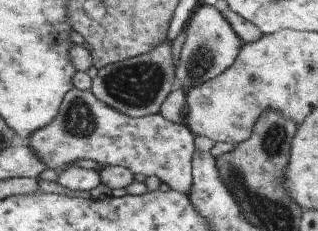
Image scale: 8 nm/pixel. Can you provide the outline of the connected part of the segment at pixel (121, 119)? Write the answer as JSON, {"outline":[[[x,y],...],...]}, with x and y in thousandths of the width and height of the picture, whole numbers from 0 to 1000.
{"outline":[[[233,377],[157,545],[97,580],[85,619],[151,732],[195,745],[239,701],[292,693],[318,723],[396,723],[418,753],[491,762],[541,823],[594,848],[610,827],[610,606],[616,580],[588,537],[528,519],[509,489],[412,506],[324,446],[289,390]]]}

